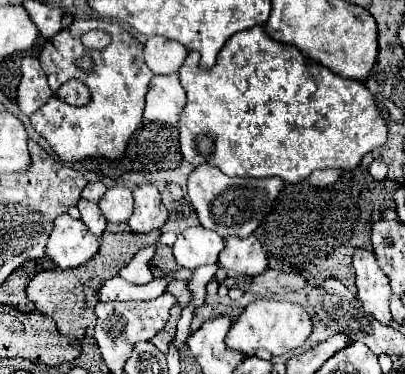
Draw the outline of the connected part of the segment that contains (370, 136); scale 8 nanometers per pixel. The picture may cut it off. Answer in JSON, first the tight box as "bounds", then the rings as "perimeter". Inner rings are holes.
{"bounds":[178,27,388,183],"perimeter":[[[254,27],[250,31],[236,33],[232,39],[228,39],[226,45],[222,47],[220,55],[218,55],[218,63],[212,69],[208,69],[208,71],[200,69],[198,53],[190,51],[186,61],[180,67],[180,83],[182,83],[182,87],[186,89],[186,95],[188,95],[186,105],[182,109],[182,115],[180,115],[180,121],[178,121],[180,123],[180,153],[182,153],[182,157],[194,167],[204,165],[204,163],[214,165],[228,177],[258,177],[258,179],[260,177],[280,177],[286,183],[300,183],[316,169],[340,167],[340,169],[353,170],[354,167],[358,167],[360,159],[368,151],[372,151],[374,147],[380,147],[380,145],[386,143],[388,127],[386,127],[384,119],[380,117],[380,113],[376,109],[376,103],[374,103],[374,97],[370,95],[370,91],[366,89],[364,83],[352,81],[352,79],[342,79],[340,75],[336,75],[324,65],[320,65],[318,61],[312,61],[312,59],[304,57],[296,47],[274,41],[264,31],[264,27]]]}

